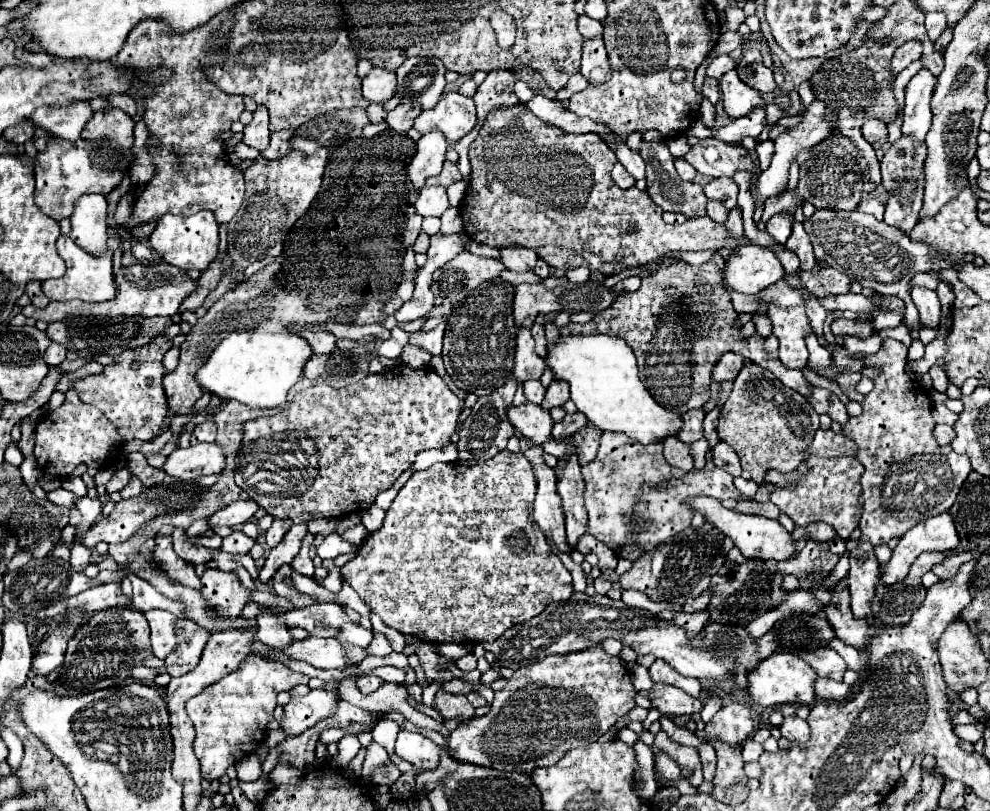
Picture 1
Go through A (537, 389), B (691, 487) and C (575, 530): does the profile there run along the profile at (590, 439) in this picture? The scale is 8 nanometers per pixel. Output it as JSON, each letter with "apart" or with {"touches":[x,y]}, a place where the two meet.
{"A":"apart","B":{"touches":[597,451]},"C":{"touches":[577,458]}}

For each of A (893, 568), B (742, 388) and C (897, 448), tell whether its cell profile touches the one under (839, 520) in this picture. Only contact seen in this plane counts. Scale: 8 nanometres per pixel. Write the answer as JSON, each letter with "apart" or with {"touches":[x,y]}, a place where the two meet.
{"A":"apart","B":{"touches":[809,444]},"C":{"touches":[860,475]}}

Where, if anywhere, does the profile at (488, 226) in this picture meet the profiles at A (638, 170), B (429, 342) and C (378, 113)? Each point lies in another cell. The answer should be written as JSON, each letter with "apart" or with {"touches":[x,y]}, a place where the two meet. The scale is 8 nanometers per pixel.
{"A":{"touches":[613,151]},"B":"apart","C":"apart"}

